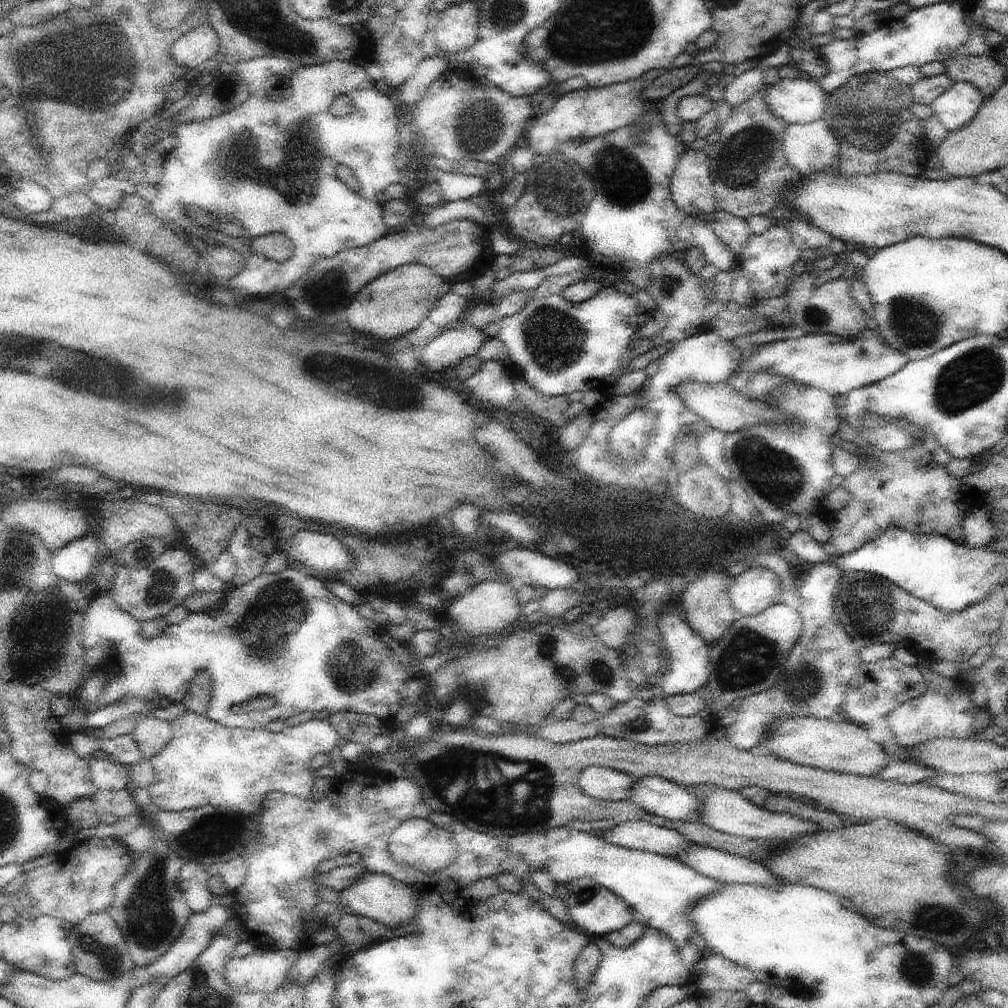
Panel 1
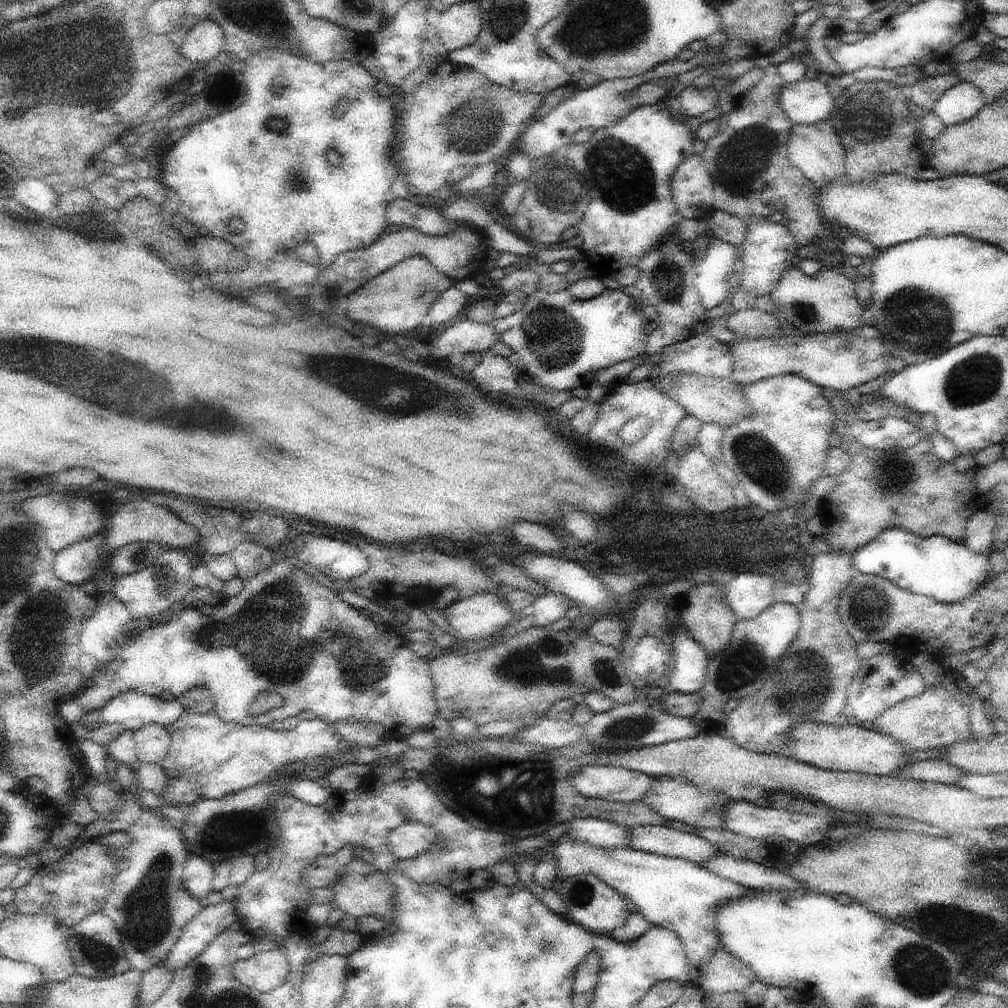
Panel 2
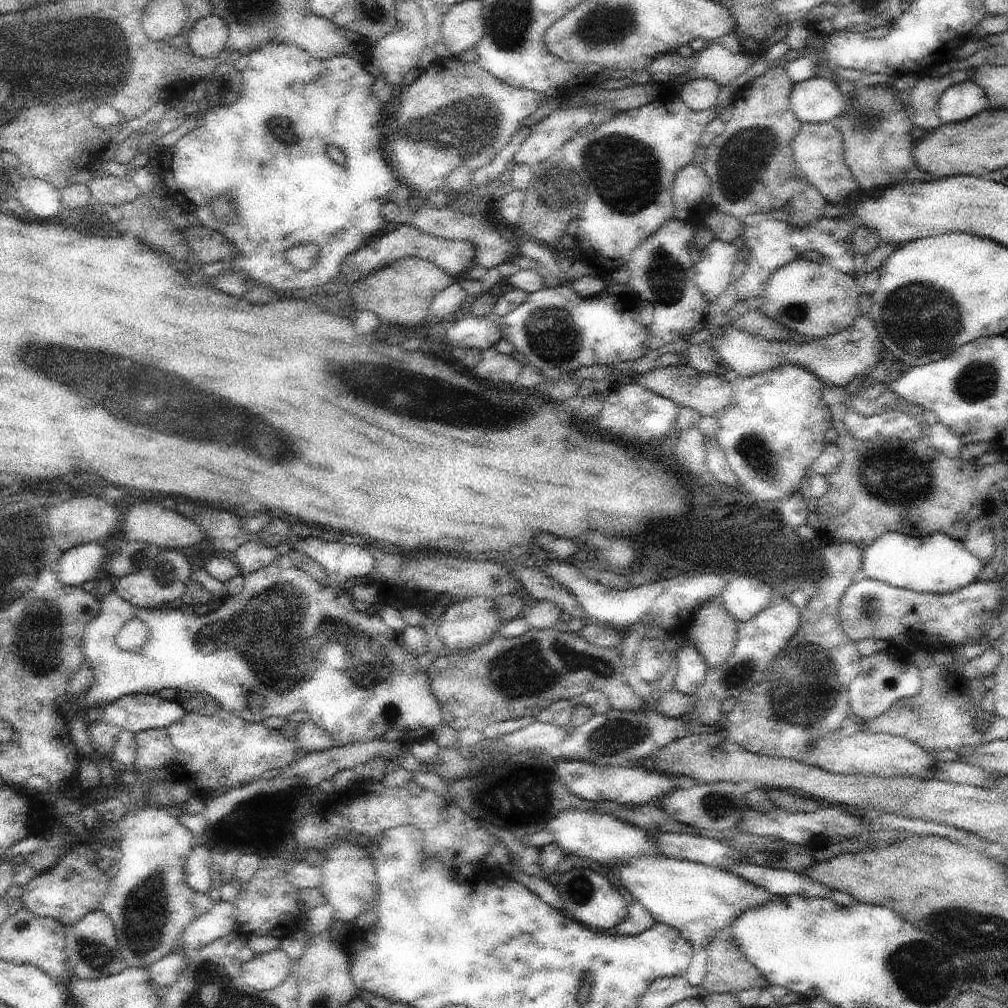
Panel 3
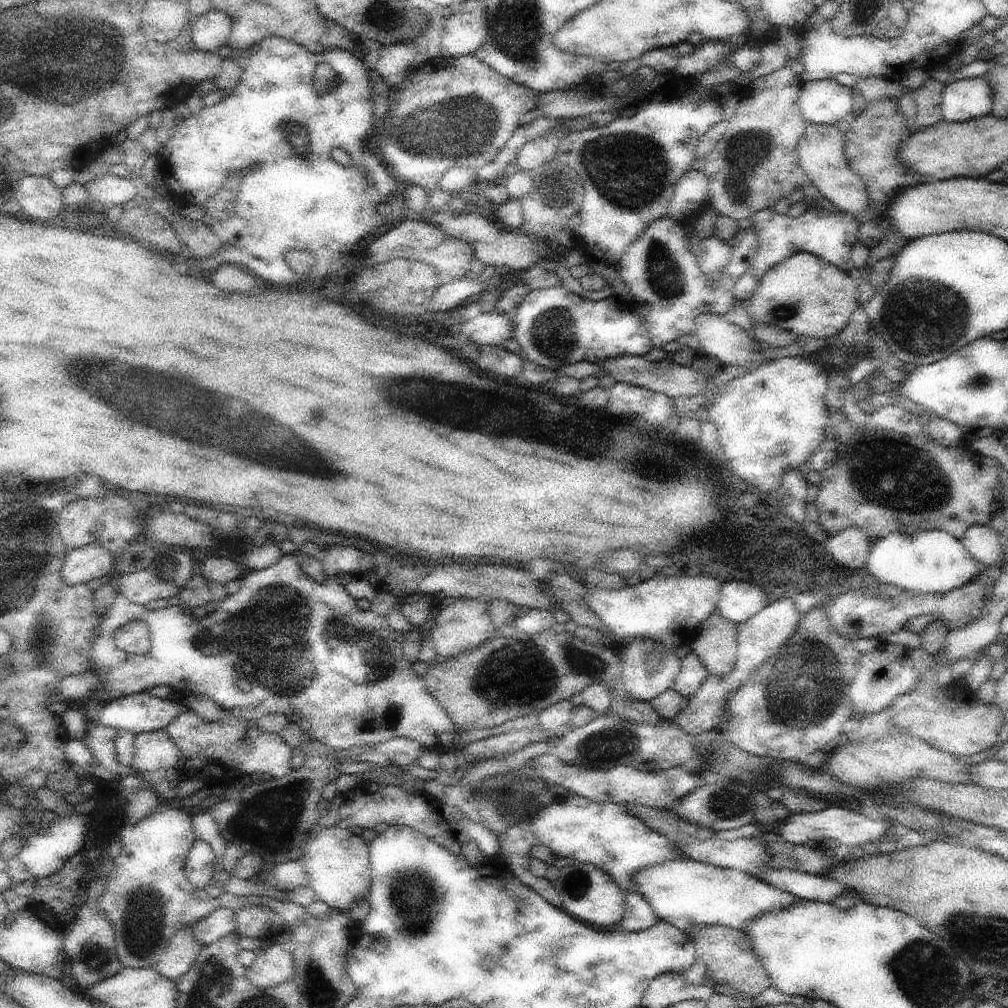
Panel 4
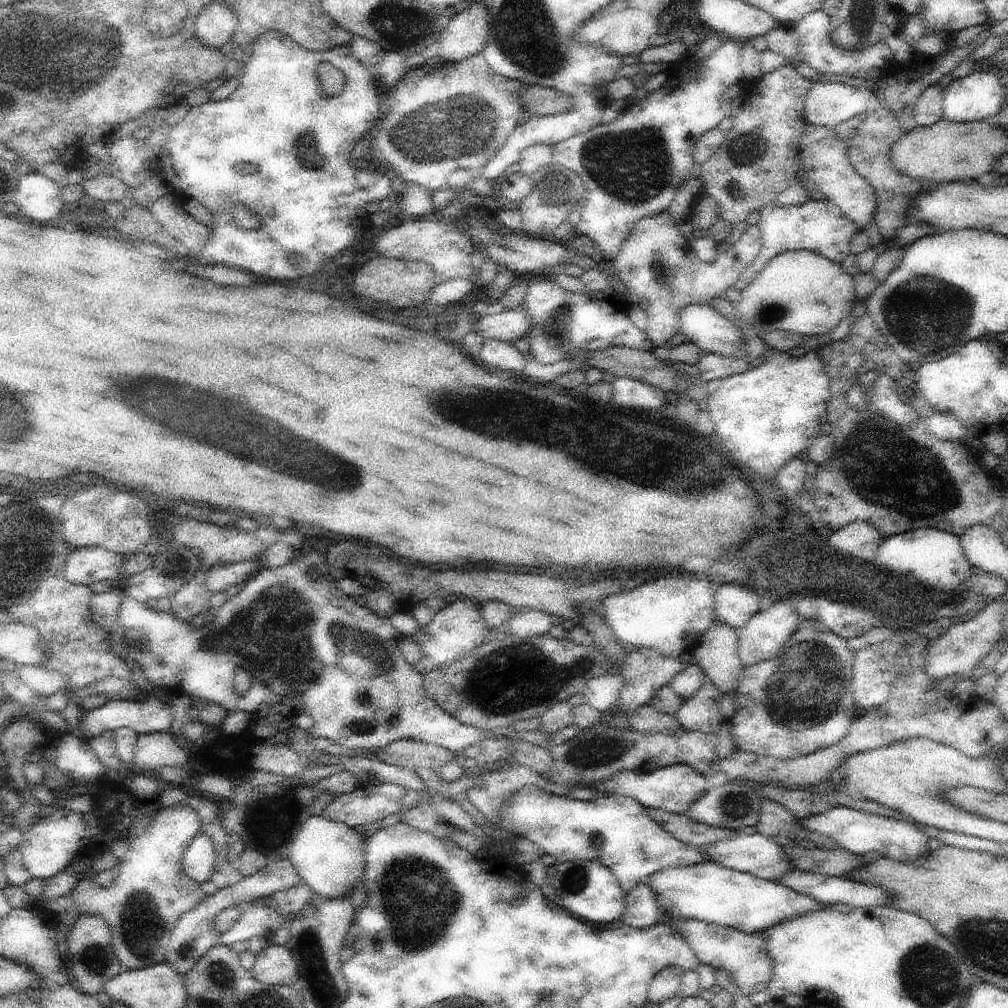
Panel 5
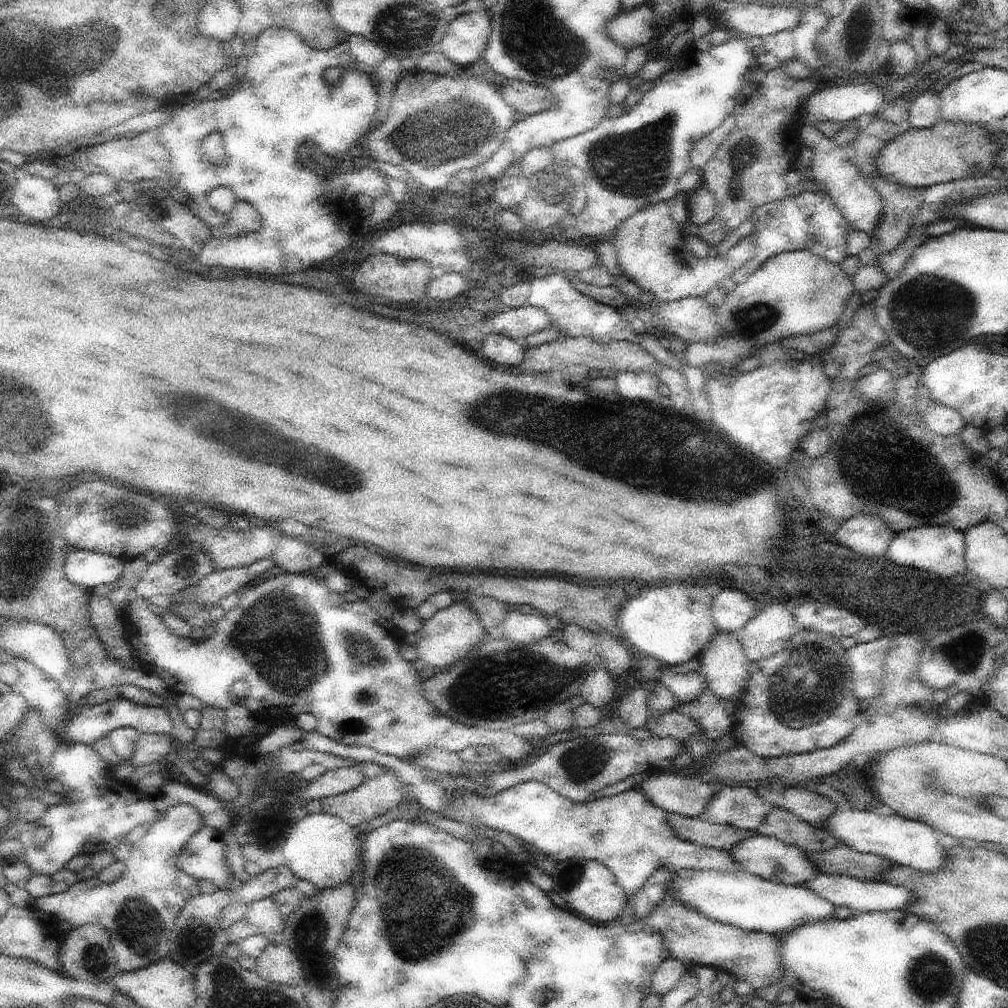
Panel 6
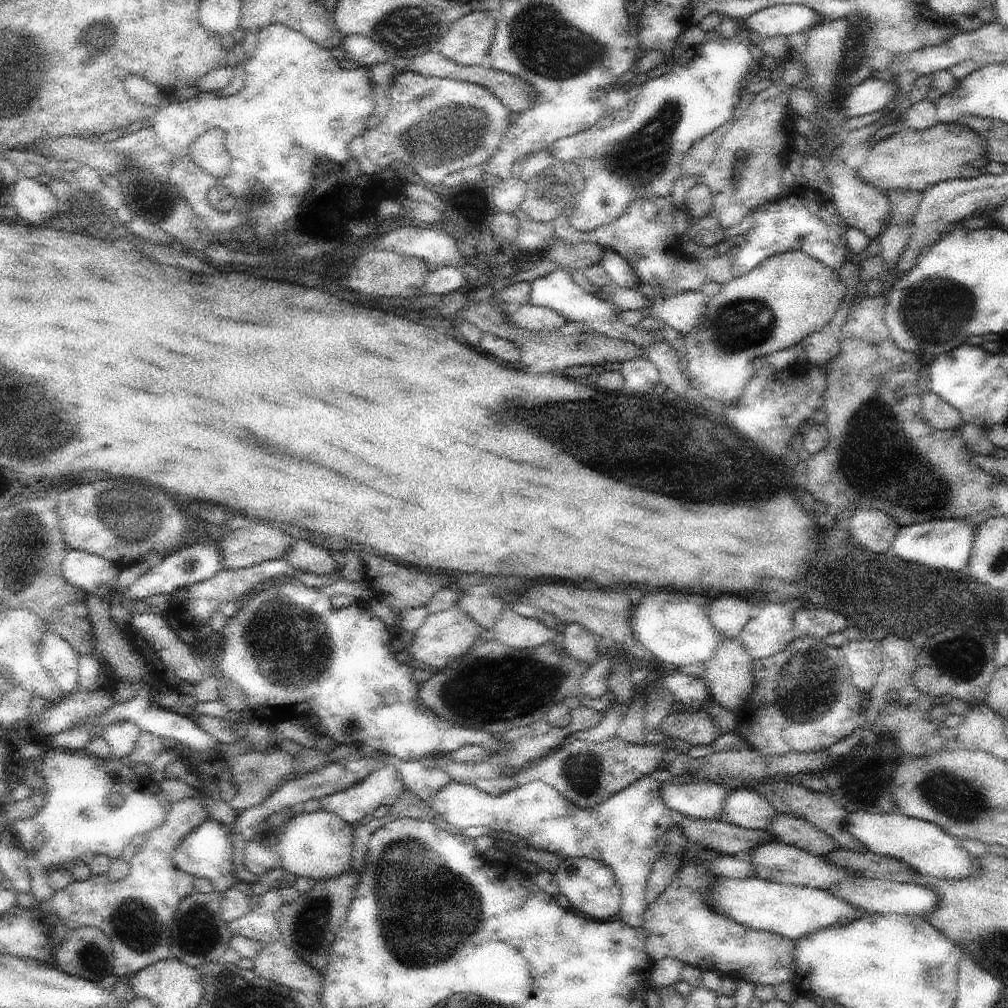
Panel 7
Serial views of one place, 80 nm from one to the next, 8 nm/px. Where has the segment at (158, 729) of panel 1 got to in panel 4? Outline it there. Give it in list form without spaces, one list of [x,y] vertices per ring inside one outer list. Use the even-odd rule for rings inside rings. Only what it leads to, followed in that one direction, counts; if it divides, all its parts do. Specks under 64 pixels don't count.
[[[166,729],[138,733],[132,770],[150,777],[159,768],[176,767],[179,750]]]

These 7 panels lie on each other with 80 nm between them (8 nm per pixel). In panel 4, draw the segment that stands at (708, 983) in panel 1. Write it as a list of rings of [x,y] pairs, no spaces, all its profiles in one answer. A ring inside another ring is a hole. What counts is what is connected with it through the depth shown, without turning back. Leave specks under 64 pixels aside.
[[[724,925],[709,927],[693,927],[688,935],[693,940],[697,956],[707,966],[710,985],[723,984],[740,991],[744,996],[754,1000],[761,992],[771,986],[771,980],[766,969],[756,958],[755,948],[751,947],[751,940],[740,929]]]

